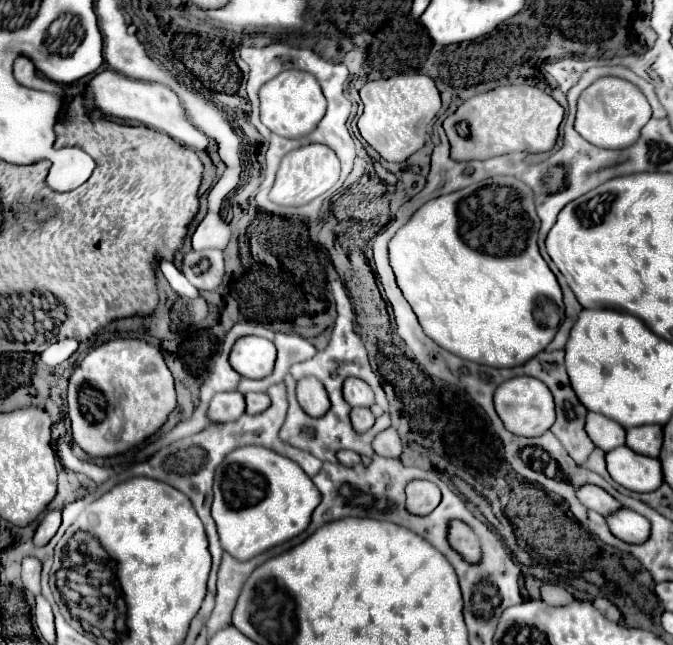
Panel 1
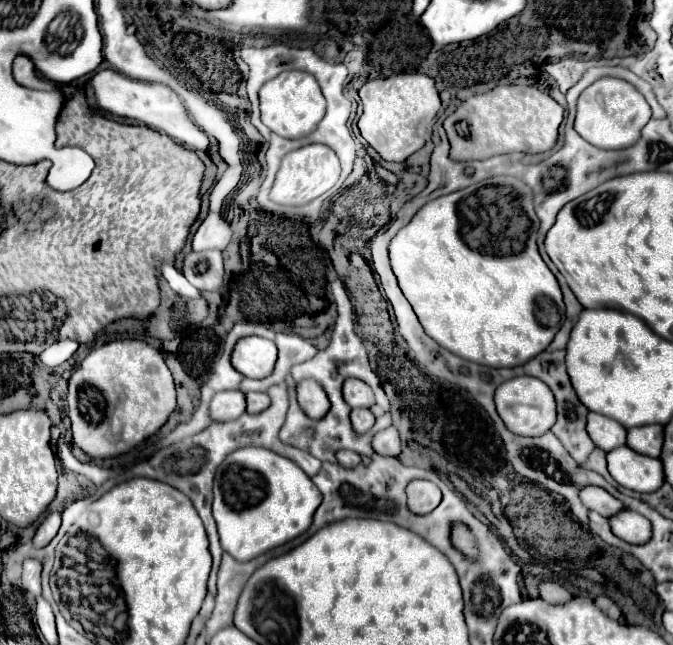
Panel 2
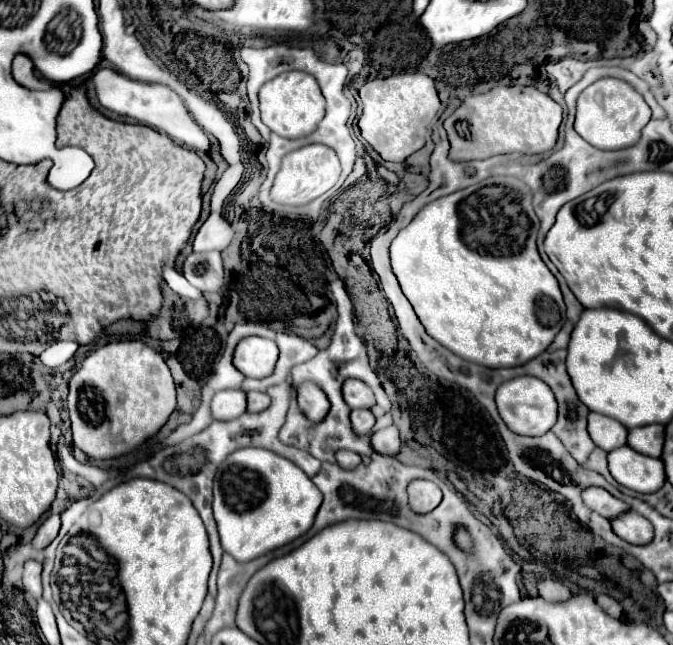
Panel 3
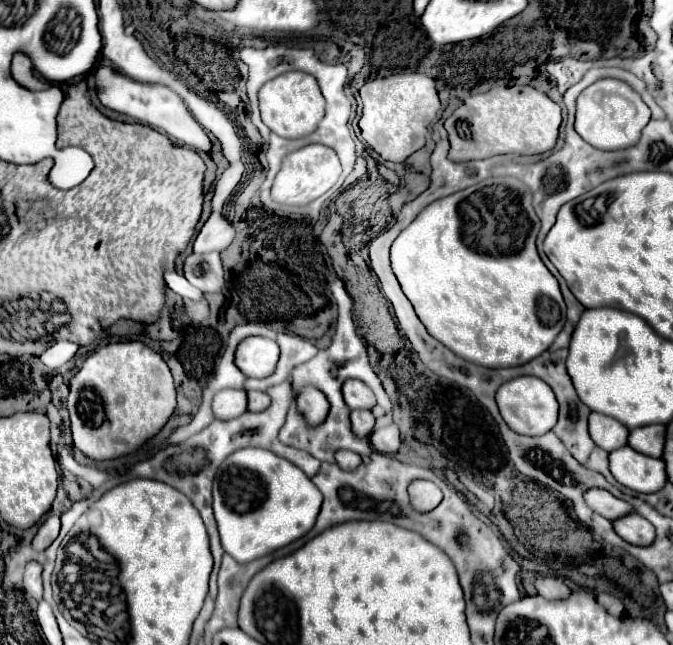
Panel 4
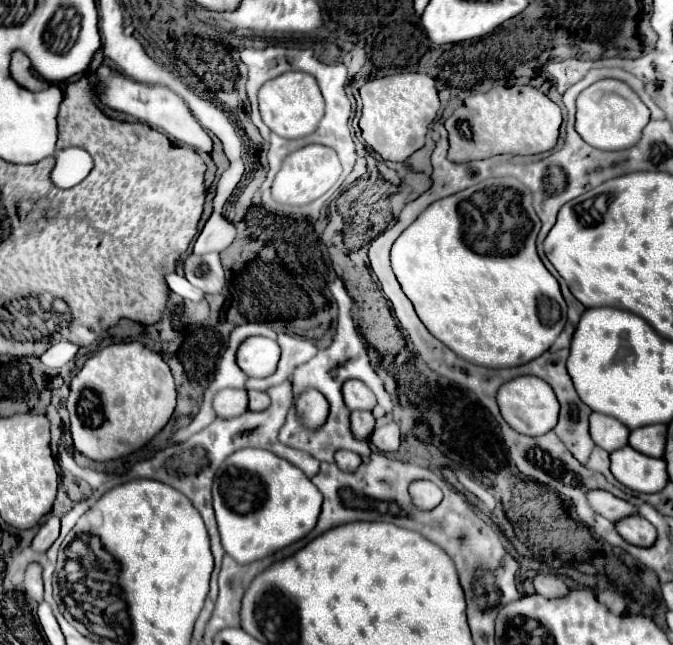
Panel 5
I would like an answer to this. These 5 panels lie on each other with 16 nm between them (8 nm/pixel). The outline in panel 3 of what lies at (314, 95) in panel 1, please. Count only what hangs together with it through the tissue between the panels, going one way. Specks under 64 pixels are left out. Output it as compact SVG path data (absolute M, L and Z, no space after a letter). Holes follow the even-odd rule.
M284 72L260 88L262 122L282 138L302 138L312 134L318 122L324 118L324 108L326 100L320 92L320 86L316 78L308 72Z

